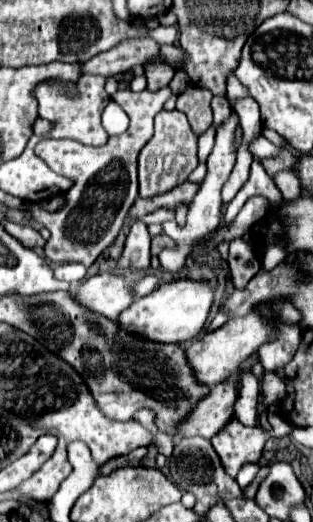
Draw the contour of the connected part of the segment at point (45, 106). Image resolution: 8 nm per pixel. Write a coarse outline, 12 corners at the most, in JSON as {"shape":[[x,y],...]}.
{"shape":[[83,74],[77,94],[53,80],[35,88],[47,138],[101,146],[105,78]]}

